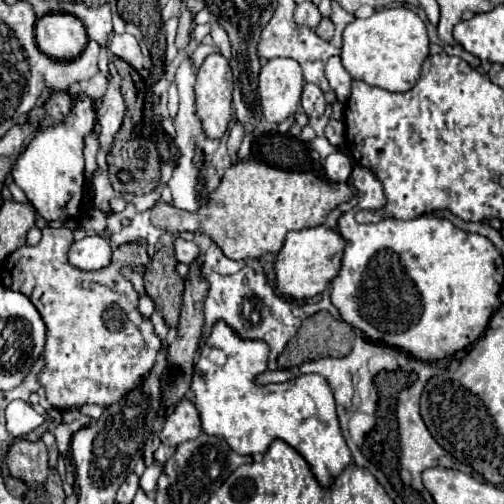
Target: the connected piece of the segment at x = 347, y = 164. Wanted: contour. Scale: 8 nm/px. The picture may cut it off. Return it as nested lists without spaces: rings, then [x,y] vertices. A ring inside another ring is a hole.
[[[334,152],[326,158],[326,176],[332,180],[332,182],[348,182],[350,174],[352,174],[352,160],[350,156],[346,156],[344,152]]]

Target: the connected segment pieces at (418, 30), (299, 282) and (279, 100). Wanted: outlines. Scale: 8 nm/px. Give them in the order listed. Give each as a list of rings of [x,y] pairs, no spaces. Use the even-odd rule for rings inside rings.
[[[396,6],[374,12],[370,18],[356,18],[342,34],[342,64],[354,80],[388,92],[408,92],[420,74],[422,62],[428,58],[428,32],[418,14],[410,8]]]
[[[326,226],[288,232],[284,246],[274,262],[278,294],[292,300],[306,300],[320,294],[326,288],[326,284],[332,282],[332,278],[338,274],[342,250],[344,250],[342,236]]]
[[[292,58],[268,60],[258,76],[258,92],[262,102],[262,116],[280,124],[298,110],[304,78],[302,68]]]

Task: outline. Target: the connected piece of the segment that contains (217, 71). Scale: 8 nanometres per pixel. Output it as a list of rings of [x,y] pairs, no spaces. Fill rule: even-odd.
[[[210,54],[202,62],[194,94],[206,138],[220,140],[232,118],[232,70],[222,54]]]

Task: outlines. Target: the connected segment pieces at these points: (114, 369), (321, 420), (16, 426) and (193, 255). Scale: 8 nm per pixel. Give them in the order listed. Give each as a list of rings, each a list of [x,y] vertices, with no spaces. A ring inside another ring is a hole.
[[[44,228],[42,240],[36,246],[22,246],[2,262],[4,284],[28,296],[46,324],[46,346],[42,352],[44,368],[38,374],[38,382],[46,390],[48,402],[60,412],[68,408],[82,408],[84,404],[96,404],[102,408],[118,404],[118,400],[122,400],[130,388],[138,388],[138,384],[142,384],[142,376],[152,372],[156,366],[156,356],[162,350],[162,342],[156,336],[152,322],[138,312],[138,292],[120,274],[120,268],[126,264],[146,266],[148,258],[144,244],[121,244],[112,252],[108,268],[82,272],[68,262],[72,240],[72,230]]]
[[[224,322],[214,324],[206,346],[200,350],[192,378],[202,430],[222,436],[240,456],[264,454],[274,440],[284,440],[304,456],[318,484],[330,488],[352,464],[330,386],[318,374],[304,374],[284,384],[256,386],[254,378],[266,370],[266,360],[268,346],[264,342],[242,340]]]
[[[20,400],[14,402],[16,404],[10,404],[6,408],[6,428],[12,436],[18,438],[36,430],[44,422],[44,418],[28,402],[20,402]]]
[[[176,238],[176,260],[182,264],[192,264],[202,256],[202,250],[194,242],[186,242],[182,238]]]

